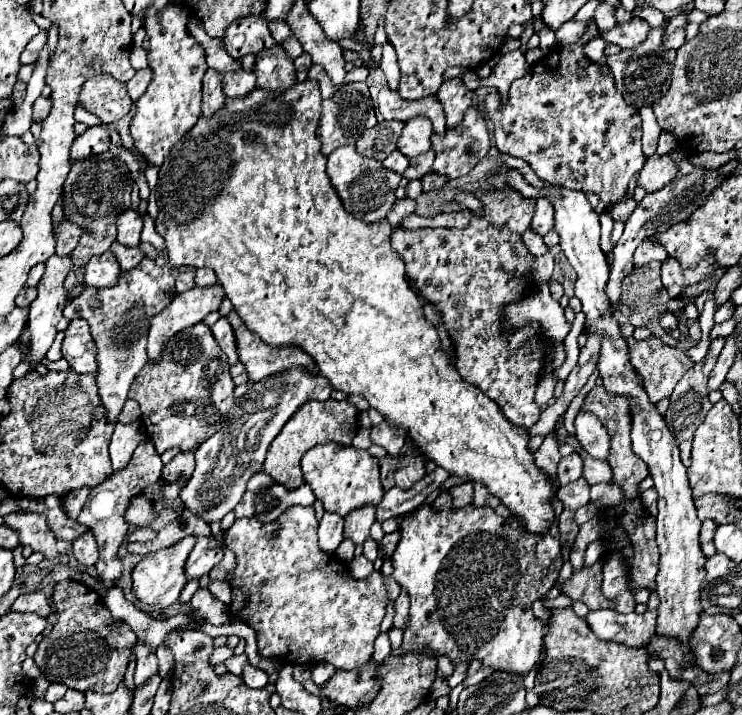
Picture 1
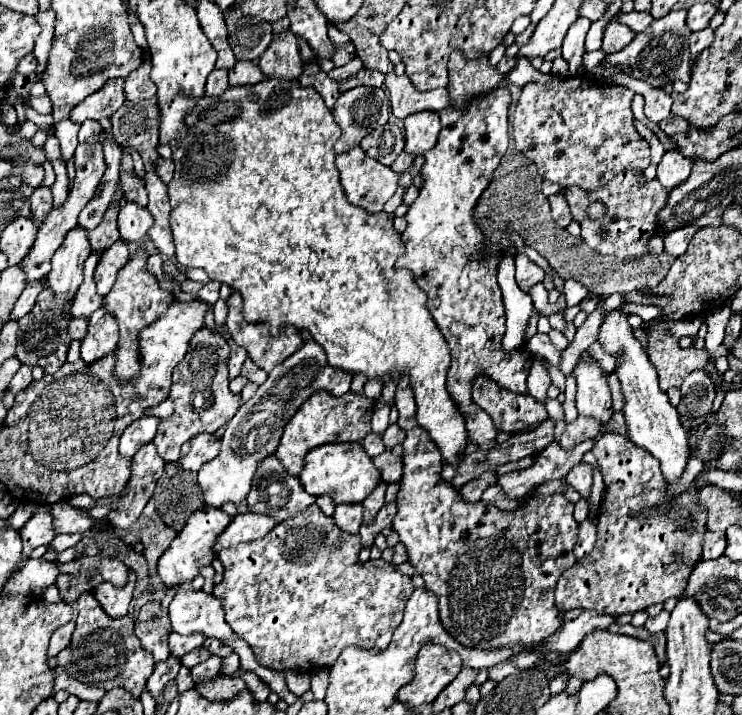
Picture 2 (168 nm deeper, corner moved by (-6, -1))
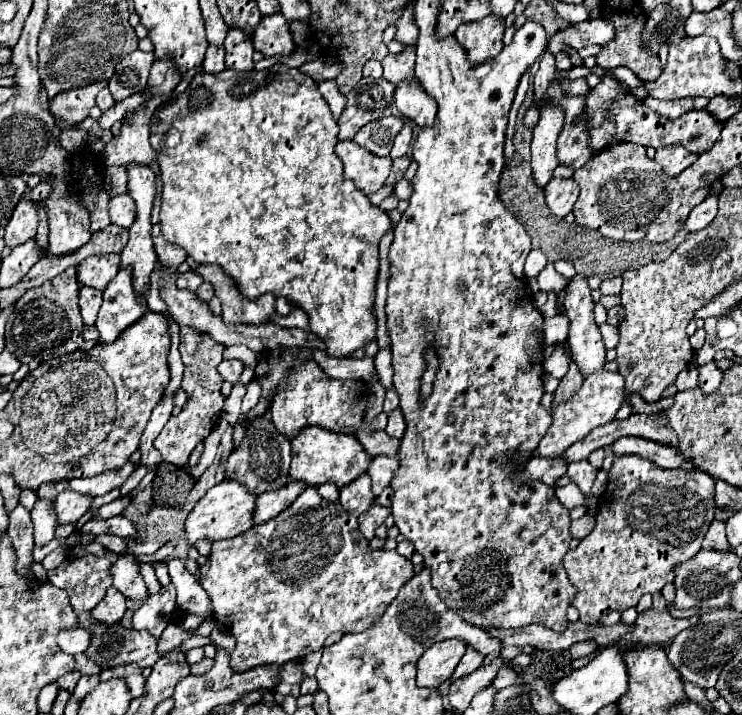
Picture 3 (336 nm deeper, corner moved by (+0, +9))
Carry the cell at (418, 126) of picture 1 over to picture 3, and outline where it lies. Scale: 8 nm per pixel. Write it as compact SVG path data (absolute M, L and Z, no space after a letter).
M414 78L396 86L396 108L418 128L430 126L436 118L436 100Z

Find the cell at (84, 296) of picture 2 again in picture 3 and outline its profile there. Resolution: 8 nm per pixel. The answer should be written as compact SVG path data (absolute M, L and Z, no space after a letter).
M82 286L82 290L80 290L80 310L82 310L82 318L84 318L86 326L96 324L100 304L102 304L102 292Z

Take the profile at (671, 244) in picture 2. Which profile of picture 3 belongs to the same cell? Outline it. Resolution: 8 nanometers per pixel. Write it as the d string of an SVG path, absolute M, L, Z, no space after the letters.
M708 194L708 198L692 210L692 214L688 216L688 222L684 222L684 228L688 232L698 232L706 228L716 214L718 214L718 194L716 196Z

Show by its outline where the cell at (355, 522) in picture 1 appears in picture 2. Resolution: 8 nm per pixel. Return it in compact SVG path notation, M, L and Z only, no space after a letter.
M380 482L378 488L362 502L362 506L364 506L364 522L362 524L372 524L374 522L374 516L378 514L378 510L384 504L384 492L386 492L386 482Z

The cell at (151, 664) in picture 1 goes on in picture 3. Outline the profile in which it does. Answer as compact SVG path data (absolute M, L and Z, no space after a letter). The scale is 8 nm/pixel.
M168 584L158 594L148 596L148 600L134 612L132 628L148 630L156 638L160 638L164 628L170 624L174 610L176 610L176 590L172 584Z

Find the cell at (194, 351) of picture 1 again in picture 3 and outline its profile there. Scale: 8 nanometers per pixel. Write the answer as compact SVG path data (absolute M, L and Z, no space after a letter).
M184 326L180 330L180 354L182 354L182 362L184 362L184 380L182 380L182 390L188 392L188 404L182 408L182 412L178 416L172 416L168 426L164 426L164 430L158 434L158 438L154 440L154 448L162 454L164 462L170 462L178 468L182 468L188 462L190 452L208 438L208 434L212 432L212 428L216 426L220 412L222 412L222 378L218 374L218 364L222 362L222 352L224 346L220 342L216 342L212 336L208 336L206 332L194 330L192 326Z

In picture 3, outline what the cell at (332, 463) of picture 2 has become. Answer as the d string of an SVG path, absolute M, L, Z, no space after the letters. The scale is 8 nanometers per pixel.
M306 426L292 438L292 464L290 478L308 482L310 486L320 486L326 482L334 482L338 488L356 480L358 474L366 472L372 456L360 446L354 436L330 432L318 426Z

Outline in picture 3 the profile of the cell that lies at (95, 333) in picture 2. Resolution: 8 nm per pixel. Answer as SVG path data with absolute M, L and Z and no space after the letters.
M120 268L118 276L104 290L104 302L96 320L100 342L114 342L128 326L138 322L148 312L146 300L142 300L132 286L132 268Z

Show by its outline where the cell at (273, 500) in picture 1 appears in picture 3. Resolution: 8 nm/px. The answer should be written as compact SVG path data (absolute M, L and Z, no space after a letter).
M262 416L250 422L240 446L228 456L226 478L244 482L248 490L252 490L254 494L262 494L262 492L278 490L280 486L284 486L290 480L288 468L290 468L290 440L278 434L278 430L274 428L268 416Z

